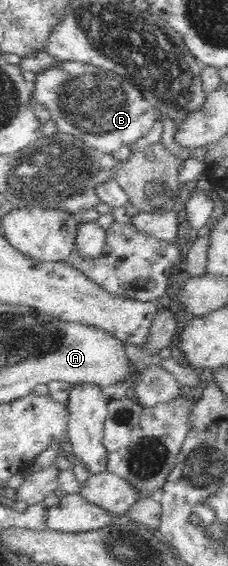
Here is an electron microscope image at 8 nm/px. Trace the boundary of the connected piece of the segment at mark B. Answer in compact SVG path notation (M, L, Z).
M60 61L59 67L35 74L32 97L47 107L51 113L51 119L57 126L57 132L74 135L87 145L104 152L117 151L123 145L130 147L140 145L142 139L145 135L149 135L151 128L157 121L154 107L143 97L138 87L135 87L121 75L105 71L91 64Z

